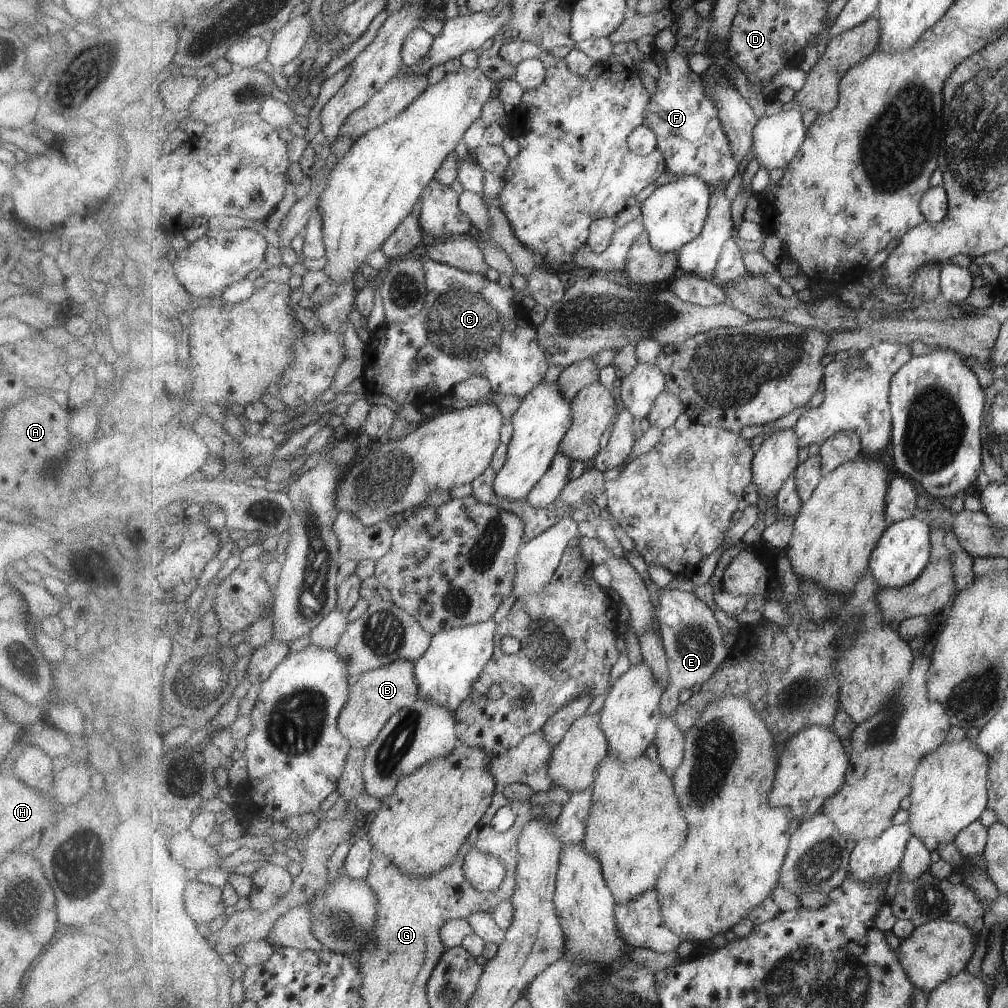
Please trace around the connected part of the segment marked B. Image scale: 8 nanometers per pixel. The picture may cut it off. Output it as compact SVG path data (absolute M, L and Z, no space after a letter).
M397 660L351 679L348 703L338 718L339 730L351 741L352 748L366 750L377 740L383 727L397 712L419 700L420 688L415 676L416 664Z

